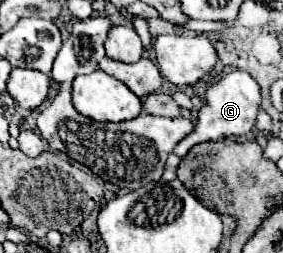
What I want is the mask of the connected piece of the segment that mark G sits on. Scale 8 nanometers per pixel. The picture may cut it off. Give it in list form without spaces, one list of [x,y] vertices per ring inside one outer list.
[[[232,69],[220,81],[210,85],[206,99],[208,99],[206,105],[198,113],[198,123],[194,127],[194,133],[190,133],[188,137],[180,141],[173,150],[173,153],[180,158],[184,157],[194,145],[204,143],[204,141],[218,141],[226,135],[236,135],[236,137],[248,135],[256,123],[262,95],[260,95],[260,85],[250,73]]]

